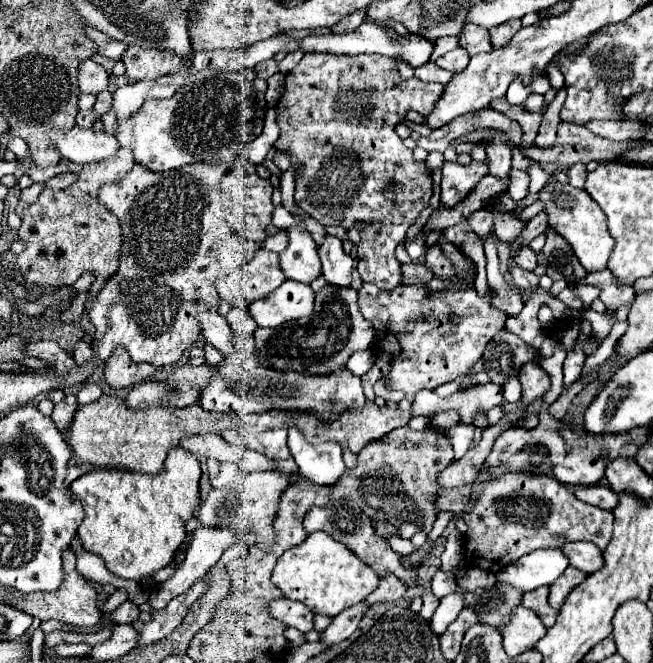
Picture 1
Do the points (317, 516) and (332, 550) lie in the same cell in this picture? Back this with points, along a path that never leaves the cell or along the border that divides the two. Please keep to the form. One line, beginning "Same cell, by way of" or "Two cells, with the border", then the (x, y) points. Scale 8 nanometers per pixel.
Two cells, with the border (307, 534), (324, 531), (324, 533), (333, 537), (336, 541), (344, 543), (359, 558)

